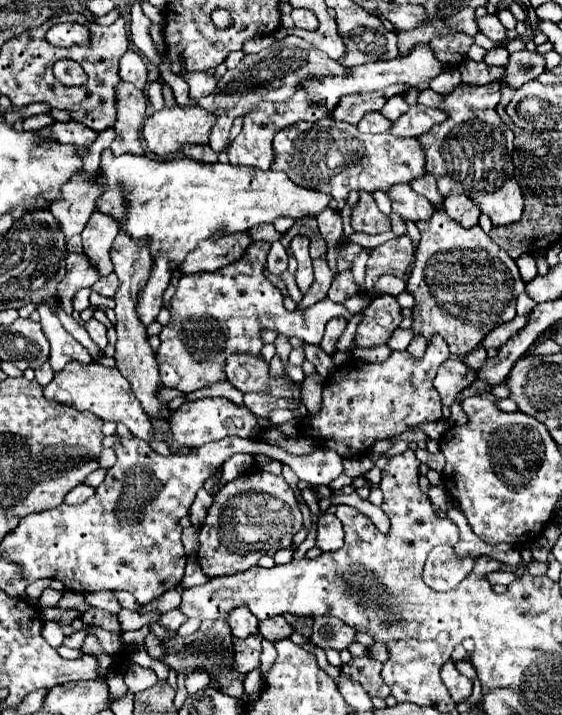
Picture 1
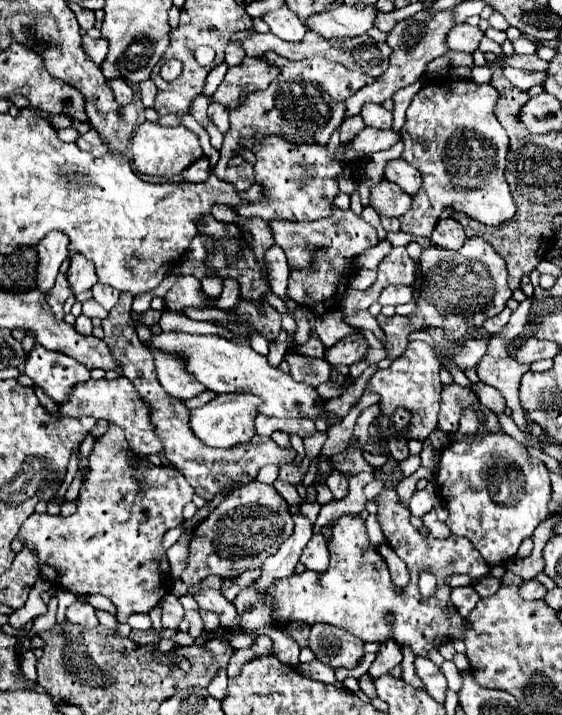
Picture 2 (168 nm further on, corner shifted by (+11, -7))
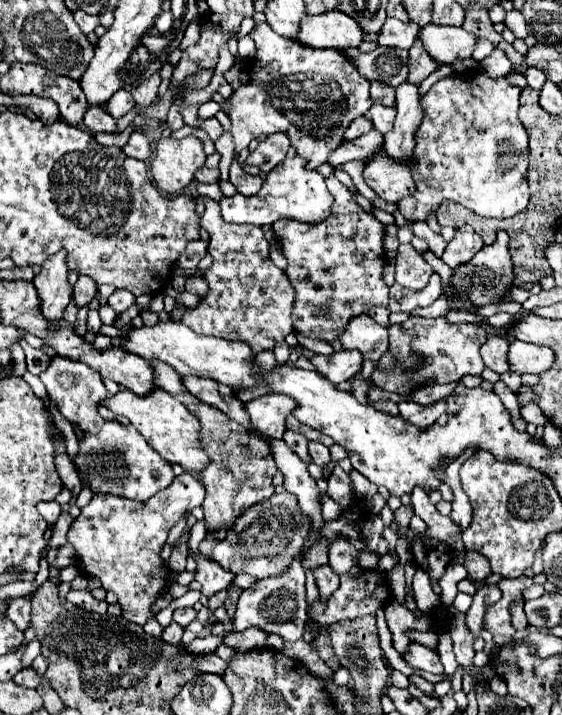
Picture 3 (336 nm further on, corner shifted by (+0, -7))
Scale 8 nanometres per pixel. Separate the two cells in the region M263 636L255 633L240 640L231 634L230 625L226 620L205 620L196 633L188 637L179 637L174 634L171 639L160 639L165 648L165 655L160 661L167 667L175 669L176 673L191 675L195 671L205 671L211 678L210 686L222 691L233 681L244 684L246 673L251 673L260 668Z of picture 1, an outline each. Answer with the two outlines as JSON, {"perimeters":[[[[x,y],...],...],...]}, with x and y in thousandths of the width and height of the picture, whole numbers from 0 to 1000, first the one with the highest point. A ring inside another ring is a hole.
{"perimeters":[[[[365,867],[358,871],[358,877],[351,880],[351,884],[335,891],[319,891],[317,887],[310,887],[304,894],[285,894],[294,906],[294,916],[285,924],[294,927],[297,933],[311,936],[313,941],[333,945],[347,941],[347,938],[365,938],[375,948],[374,959],[395,966],[415,952],[422,951],[427,957],[434,957],[436,952],[438,941],[423,937],[420,929],[416,929],[415,892],[406,869]]],[[[459,884],[454,885],[454,890],[443,890],[432,895],[415,892],[416,929],[423,937],[431,937],[432,941],[447,941],[463,934],[468,892]]]]}

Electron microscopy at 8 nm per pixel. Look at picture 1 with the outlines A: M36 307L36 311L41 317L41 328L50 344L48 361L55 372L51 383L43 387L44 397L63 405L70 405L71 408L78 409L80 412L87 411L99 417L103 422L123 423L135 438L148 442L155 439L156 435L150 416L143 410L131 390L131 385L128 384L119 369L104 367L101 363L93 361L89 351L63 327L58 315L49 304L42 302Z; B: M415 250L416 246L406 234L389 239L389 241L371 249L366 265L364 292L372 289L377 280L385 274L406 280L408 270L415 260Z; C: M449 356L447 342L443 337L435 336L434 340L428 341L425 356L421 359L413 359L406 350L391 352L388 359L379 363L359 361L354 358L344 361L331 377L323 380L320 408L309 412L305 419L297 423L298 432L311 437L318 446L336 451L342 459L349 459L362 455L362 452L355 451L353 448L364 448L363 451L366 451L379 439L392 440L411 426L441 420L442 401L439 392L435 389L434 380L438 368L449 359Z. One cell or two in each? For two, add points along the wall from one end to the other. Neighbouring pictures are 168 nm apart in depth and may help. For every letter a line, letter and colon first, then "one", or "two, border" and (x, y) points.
A: two, border (93, 361), (84, 363), (78, 360), (71, 360), (63, 368), (55, 372)
B: one
C: one

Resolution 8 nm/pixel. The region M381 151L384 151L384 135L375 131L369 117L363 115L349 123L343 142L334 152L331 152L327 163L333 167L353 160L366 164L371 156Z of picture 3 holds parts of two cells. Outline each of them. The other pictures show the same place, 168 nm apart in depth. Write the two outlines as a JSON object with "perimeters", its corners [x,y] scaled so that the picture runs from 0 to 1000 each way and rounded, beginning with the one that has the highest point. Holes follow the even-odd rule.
{"perimeters":[[[[653,161],[641,165],[632,165],[621,172],[617,182],[612,186],[612,196],[630,196],[646,187],[653,187],[664,180],[664,172]]],[[[664,179],[653,187],[639,190],[630,196],[612,196],[589,217],[584,218],[582,228],[598,234],[623,225],[639,224],[651,229],[660,218],[683,211],[683,189]]]]}

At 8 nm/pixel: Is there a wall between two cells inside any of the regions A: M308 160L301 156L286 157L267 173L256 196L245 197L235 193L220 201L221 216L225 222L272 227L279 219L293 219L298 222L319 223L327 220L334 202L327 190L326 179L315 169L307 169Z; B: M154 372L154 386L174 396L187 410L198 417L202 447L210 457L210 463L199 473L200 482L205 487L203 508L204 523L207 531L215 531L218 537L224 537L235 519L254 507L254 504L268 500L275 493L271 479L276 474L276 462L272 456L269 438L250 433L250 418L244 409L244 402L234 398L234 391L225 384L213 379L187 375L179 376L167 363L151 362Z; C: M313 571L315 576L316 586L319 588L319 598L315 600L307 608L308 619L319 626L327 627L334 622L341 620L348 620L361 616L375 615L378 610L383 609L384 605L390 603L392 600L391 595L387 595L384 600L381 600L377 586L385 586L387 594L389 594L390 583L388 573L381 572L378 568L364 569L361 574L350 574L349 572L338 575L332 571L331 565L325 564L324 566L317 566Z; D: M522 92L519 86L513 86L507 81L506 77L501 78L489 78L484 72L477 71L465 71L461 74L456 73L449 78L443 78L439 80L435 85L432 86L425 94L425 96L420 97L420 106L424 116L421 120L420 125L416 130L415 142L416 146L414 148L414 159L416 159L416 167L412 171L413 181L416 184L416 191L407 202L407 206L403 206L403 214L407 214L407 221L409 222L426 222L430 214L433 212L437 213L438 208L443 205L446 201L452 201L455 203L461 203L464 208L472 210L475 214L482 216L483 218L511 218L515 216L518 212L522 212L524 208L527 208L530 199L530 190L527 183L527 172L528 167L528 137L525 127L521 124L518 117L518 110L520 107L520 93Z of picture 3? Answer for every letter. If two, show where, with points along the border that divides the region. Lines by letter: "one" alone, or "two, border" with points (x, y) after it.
A: one
B: two, border (182, 377), (181, 382), (193, 395), (216, 407), (248, 430)
C: two, border (340, 575), (339, 584), (330, 596), (324, 600), (320, 596)
D: one

